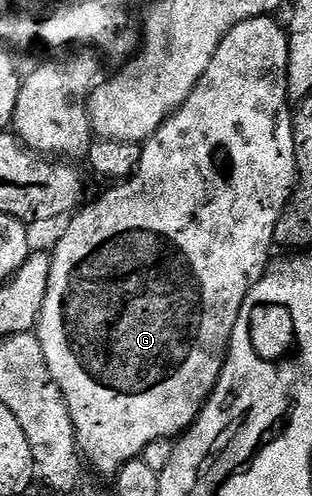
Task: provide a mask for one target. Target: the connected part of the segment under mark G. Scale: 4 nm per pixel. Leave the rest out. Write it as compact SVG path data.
M272 16L251 18L235 26L221 40L216 55L210 60L210 68L206 68L194 92L190 92L186 102L162 123L154 136L143 143L136 173L113 185L116 187L106 191L97 202L89 201L71 219L73 222L65 228L56 250L51 251L52 267L46 300L40 313L38 337L50 376L58 384L68 405L81 455L85 463L100 474L116 475L130 460L141 457L154 440L175 439L195 422L224 371L228 349L232 347L234 324L238 324L238 312L242 312L246 296L270 265L276 225L292 198L292 191L296 189L296 149L292 131L294 110L288 96L288 31L276 20Z

